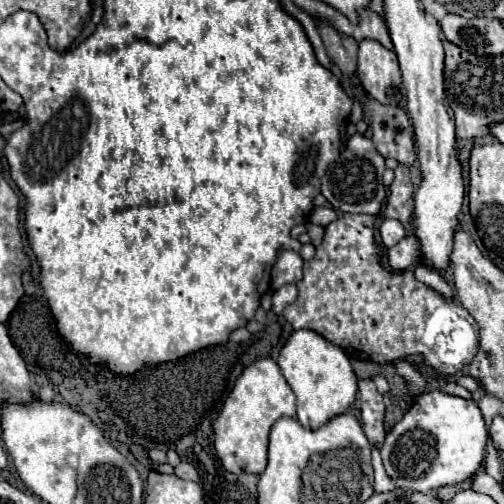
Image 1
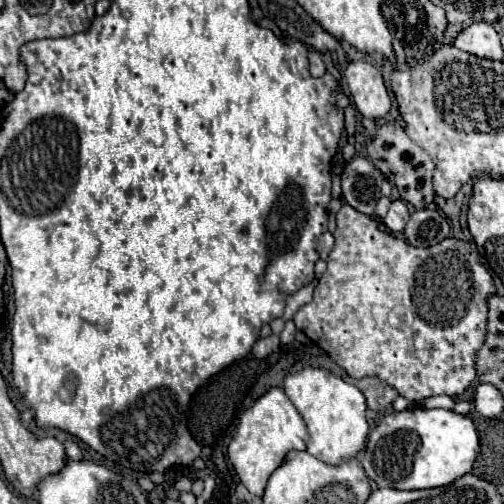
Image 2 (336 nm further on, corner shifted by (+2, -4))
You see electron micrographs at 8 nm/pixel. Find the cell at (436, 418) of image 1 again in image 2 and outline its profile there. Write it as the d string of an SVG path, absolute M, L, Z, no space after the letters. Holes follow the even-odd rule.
M409 408L385 416L369 434L361 466L379 488L425 490L447 486L471 472L477 450L479 438L469 416L461 416L443 408Z

